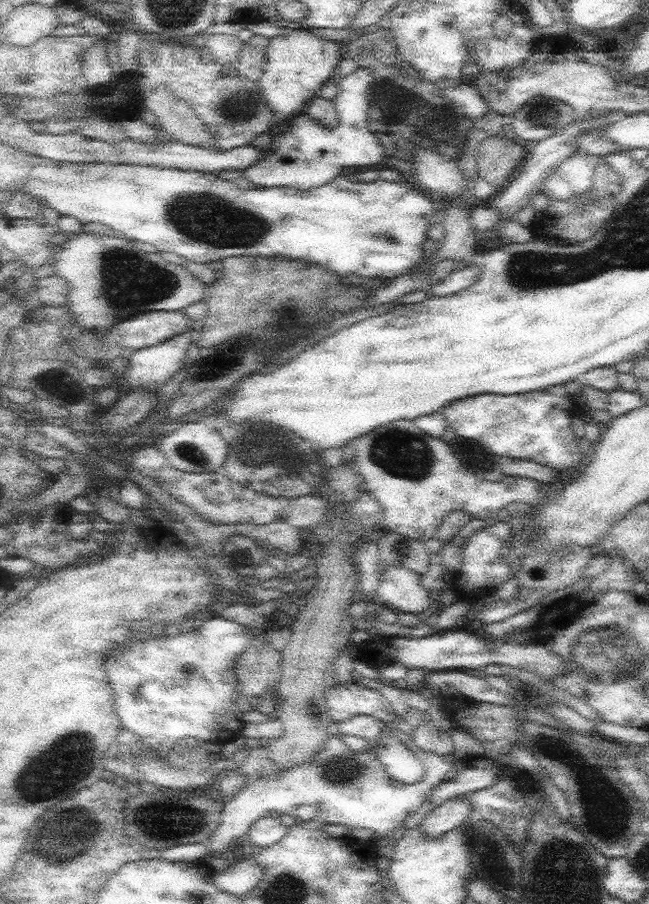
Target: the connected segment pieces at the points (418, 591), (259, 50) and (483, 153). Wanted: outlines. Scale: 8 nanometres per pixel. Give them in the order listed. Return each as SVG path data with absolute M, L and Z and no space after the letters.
M384 566L378 585L378 601L400 613L425 617L436 606L436 600L422 586L421 576L408 568Z
M258 34L244 43L238 62L233 65L236 67L238 76L244 77L250 82L259 82L264 74L267 61L266 51L270 40L270 38Z
M490 137L478 148L477 171L480 178L503 188L529 153L523 142L502 137Z

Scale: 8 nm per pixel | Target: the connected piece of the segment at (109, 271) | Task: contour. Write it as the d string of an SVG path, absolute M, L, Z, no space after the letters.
M85 232L68 237L64 246L55 250L55 261L52 267L55 273L69 284L67 302L70 303L76 320L101 335L105 335L120 321L143 312L183 310L203 298L207 285L190 274L184 265L166 261L160 252L146 253L125 238L106 237Z

